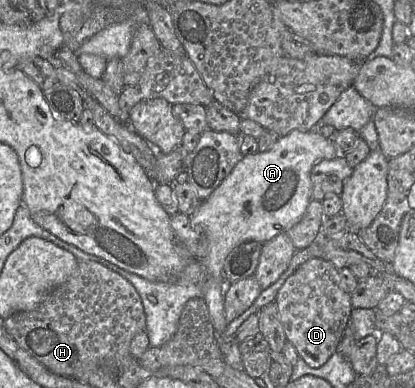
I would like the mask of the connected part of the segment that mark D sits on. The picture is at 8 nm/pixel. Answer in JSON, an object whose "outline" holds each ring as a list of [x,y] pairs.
{"outline":[[[310,258],[279,289],[275,303],[286,340],[312,368],[322,366],[336,351],[353,309],[351,294],[340,285],[338,269],[321,258]]]}

